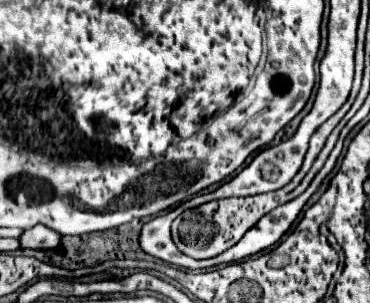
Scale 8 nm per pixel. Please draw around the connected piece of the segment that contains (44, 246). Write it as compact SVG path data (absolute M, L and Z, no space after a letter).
M32 226L24 230L20 236L20 248L32 248L32 250L50 250L56 248L58 242L60 234L46 226Z

